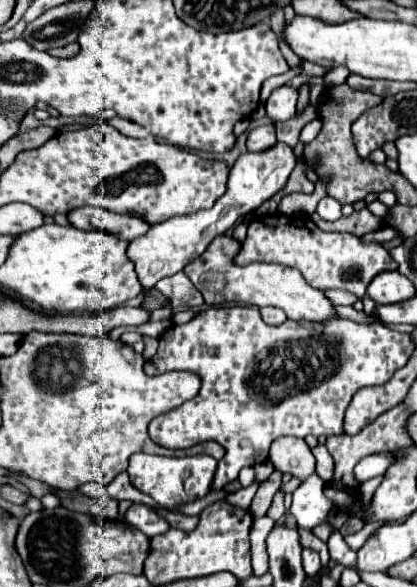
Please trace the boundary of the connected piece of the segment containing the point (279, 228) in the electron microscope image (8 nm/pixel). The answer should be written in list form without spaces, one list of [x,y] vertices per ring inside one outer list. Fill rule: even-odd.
[[[266,215],[256,217],[248,225],[248,235],[240,253],[234,257],[236,265],[248,265],[254,261],[278,263],[294,267],[302,273],[306,283],[314,289],[344,289],[356,297],[364,297],[370,281],[382,271],[394,271],[398,265],[380,243],[362,243],[356,235],[348,233],[324,233],[308,215]]]

